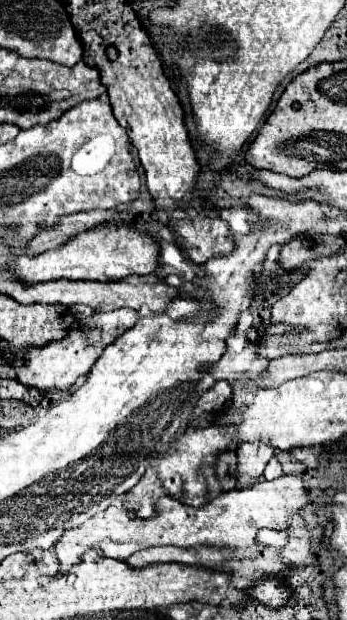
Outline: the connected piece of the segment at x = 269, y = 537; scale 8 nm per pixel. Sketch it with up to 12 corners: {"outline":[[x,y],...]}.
{"outline":[[267,528],[257,532],[257,542],[278,548],[286,545],[283,531]]}

